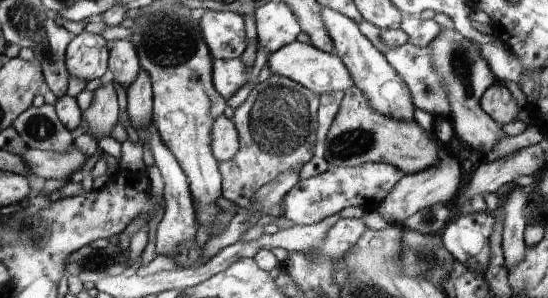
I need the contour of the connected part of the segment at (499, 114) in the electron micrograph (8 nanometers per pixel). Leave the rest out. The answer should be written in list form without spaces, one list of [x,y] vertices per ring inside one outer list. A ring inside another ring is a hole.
[[[498,81],[490,85],[482,95],[481,107],[500,125],[514,122],[521,109],[508,88]]]

